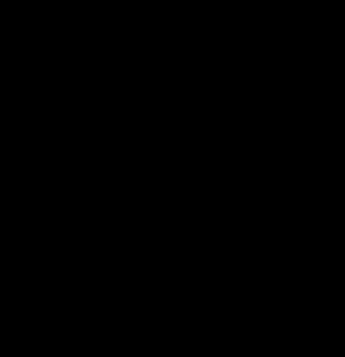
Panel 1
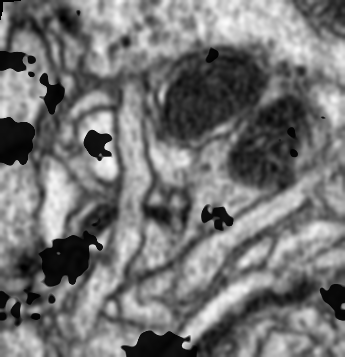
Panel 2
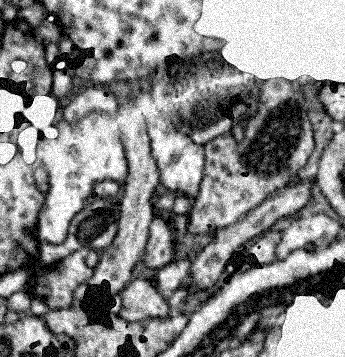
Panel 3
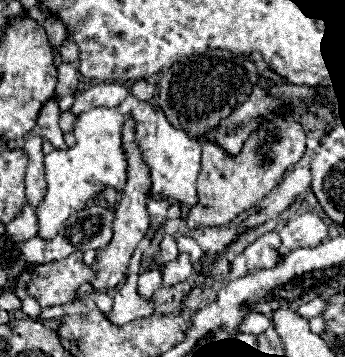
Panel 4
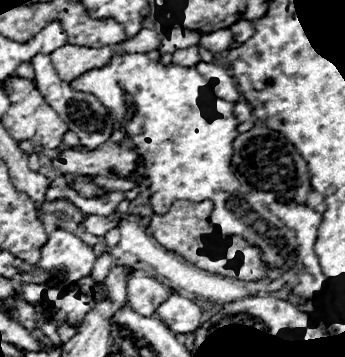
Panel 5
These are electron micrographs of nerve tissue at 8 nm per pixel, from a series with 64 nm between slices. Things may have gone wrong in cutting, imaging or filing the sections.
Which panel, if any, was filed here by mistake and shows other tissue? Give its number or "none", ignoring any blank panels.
none

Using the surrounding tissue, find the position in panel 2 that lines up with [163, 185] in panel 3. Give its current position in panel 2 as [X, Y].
[158, 187]

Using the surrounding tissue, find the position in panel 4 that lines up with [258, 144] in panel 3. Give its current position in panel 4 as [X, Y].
[253, 146]

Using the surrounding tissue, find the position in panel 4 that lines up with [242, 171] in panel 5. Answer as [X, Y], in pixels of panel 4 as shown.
[195, 112]

